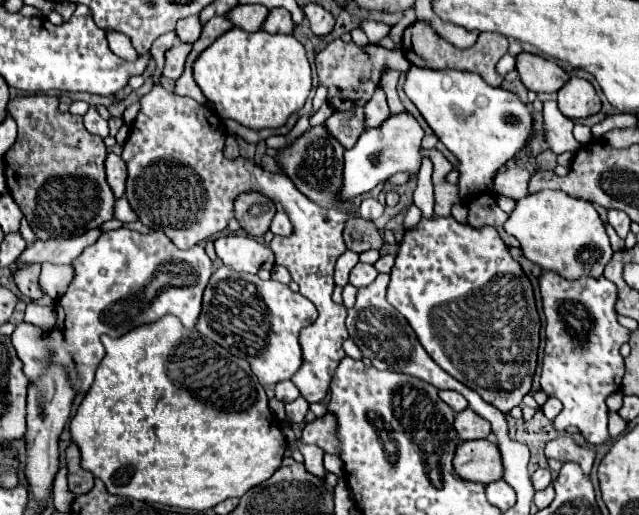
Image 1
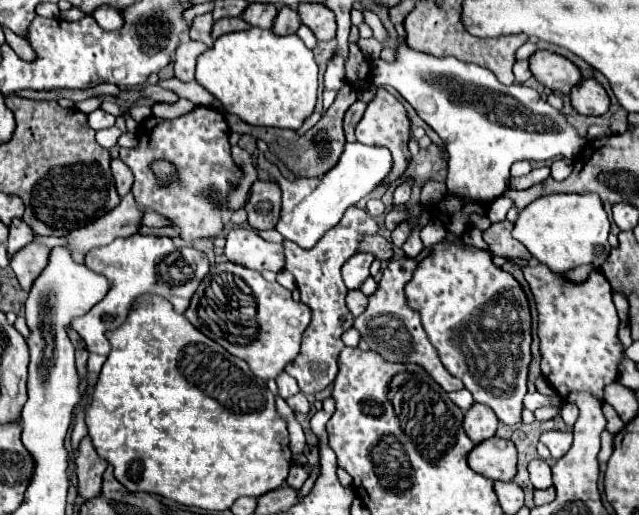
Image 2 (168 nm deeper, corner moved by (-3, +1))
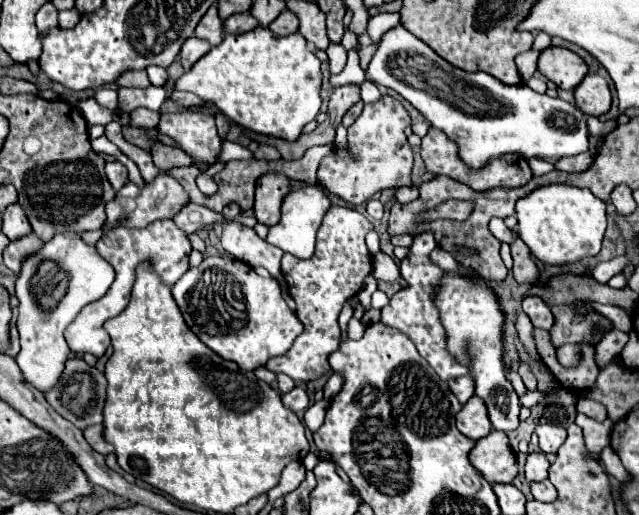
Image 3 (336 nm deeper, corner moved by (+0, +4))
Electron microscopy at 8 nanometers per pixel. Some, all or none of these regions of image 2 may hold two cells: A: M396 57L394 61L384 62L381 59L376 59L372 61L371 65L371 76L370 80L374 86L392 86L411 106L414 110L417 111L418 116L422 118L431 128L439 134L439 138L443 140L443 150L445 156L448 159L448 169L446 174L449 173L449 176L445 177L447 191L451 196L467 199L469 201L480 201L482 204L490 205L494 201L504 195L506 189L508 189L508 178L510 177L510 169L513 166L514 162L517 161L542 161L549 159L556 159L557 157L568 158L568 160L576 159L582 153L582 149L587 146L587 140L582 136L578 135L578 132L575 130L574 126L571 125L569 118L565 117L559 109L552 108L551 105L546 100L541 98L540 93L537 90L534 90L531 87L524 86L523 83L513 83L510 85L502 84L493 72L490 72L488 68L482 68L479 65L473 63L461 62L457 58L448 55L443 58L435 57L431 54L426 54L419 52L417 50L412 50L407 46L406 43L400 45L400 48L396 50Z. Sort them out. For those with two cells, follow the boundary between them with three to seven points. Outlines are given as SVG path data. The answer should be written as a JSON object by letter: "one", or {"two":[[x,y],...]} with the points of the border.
{"A":"one"}

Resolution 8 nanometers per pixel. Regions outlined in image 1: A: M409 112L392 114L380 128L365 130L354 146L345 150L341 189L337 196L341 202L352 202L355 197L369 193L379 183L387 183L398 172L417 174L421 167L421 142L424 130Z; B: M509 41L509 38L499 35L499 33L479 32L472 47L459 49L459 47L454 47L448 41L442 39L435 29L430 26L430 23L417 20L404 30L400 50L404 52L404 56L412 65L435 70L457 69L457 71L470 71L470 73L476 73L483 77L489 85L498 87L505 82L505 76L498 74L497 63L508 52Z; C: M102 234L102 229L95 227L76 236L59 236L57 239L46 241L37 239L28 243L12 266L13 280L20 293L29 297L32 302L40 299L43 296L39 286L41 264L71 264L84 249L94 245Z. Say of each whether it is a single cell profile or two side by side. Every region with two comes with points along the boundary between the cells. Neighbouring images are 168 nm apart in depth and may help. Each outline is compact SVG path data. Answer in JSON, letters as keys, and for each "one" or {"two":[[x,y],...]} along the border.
{"A":"one","B":"one","C":{"two":[[40,264],[32,262],[18,264],[12,268]]}}

